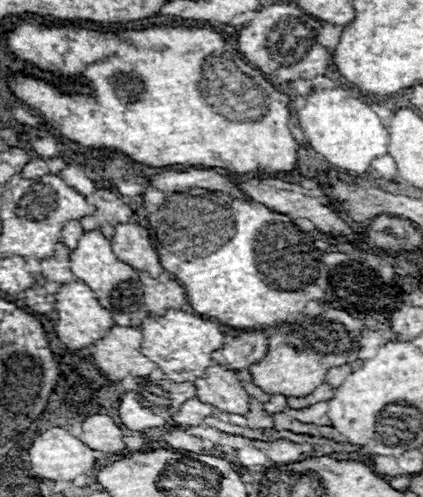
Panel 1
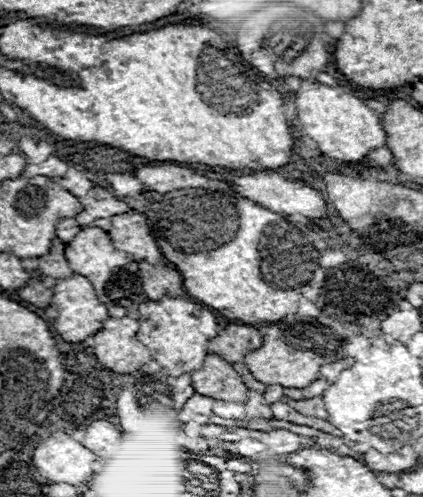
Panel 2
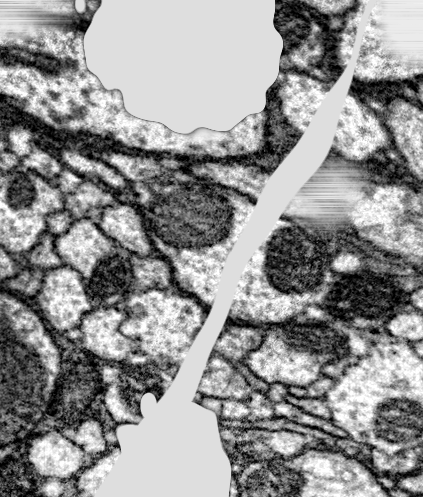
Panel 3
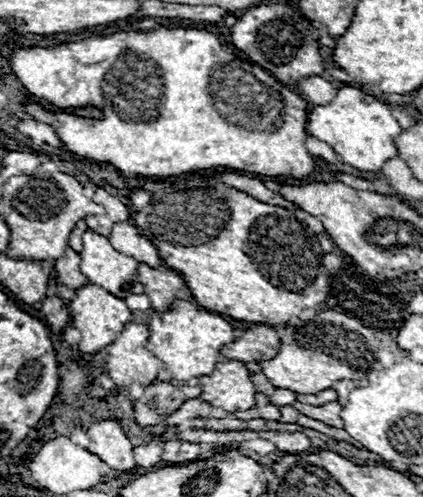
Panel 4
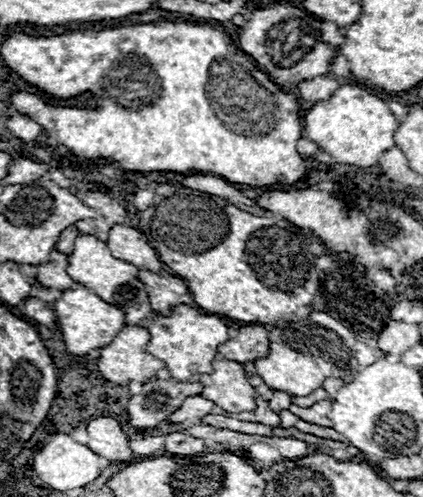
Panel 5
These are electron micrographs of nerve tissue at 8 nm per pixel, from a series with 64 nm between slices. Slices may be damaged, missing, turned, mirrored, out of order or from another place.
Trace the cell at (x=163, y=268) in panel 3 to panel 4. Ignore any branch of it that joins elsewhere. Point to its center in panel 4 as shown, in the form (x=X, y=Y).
(x=161, y=287)

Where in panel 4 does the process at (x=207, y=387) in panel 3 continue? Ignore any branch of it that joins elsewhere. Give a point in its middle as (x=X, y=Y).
(x=228, y=388)

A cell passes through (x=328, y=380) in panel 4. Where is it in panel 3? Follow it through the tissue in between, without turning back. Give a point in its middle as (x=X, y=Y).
(x=278, y=360)

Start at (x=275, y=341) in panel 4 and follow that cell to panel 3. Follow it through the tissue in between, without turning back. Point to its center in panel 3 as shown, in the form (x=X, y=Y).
(x=237, y=340)

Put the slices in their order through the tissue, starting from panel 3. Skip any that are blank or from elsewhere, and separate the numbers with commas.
3, 2, 1, 5, 4

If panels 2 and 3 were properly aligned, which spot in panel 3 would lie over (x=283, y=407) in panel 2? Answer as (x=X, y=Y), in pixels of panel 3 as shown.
(x=287, y=409)

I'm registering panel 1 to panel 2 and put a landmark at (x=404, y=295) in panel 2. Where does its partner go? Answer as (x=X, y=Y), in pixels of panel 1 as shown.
(x=412, y=289)

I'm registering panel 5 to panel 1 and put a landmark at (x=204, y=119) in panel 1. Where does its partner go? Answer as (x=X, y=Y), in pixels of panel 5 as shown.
(x=205, y=119)

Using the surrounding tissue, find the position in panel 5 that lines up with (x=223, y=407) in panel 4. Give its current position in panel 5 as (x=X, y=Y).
(x=227, y=410)

